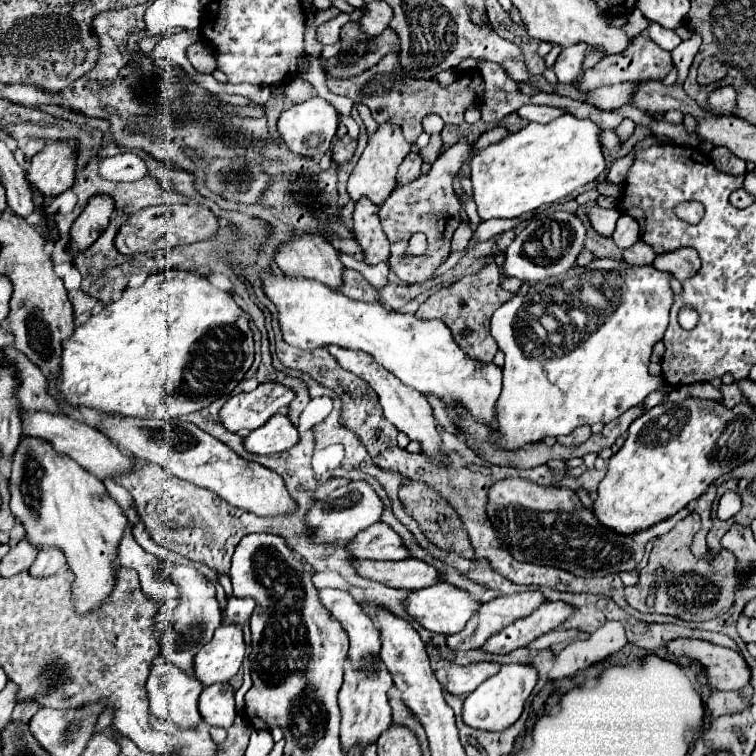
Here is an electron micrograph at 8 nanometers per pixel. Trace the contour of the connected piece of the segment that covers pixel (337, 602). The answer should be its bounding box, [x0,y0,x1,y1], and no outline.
[319,589,381,671]

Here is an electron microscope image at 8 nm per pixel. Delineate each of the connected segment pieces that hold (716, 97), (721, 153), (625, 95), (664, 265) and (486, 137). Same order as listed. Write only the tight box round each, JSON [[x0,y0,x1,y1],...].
[[709,87,737,115],[709,147,747,175],[585,83,635,109],[653,249,701,281],[475,127,507,149]]

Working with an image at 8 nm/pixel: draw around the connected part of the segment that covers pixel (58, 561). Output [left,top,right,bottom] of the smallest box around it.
[29,551,63,577]

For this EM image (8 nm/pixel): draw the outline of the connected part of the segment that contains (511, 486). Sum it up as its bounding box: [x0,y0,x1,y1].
[487,479,645,577]

